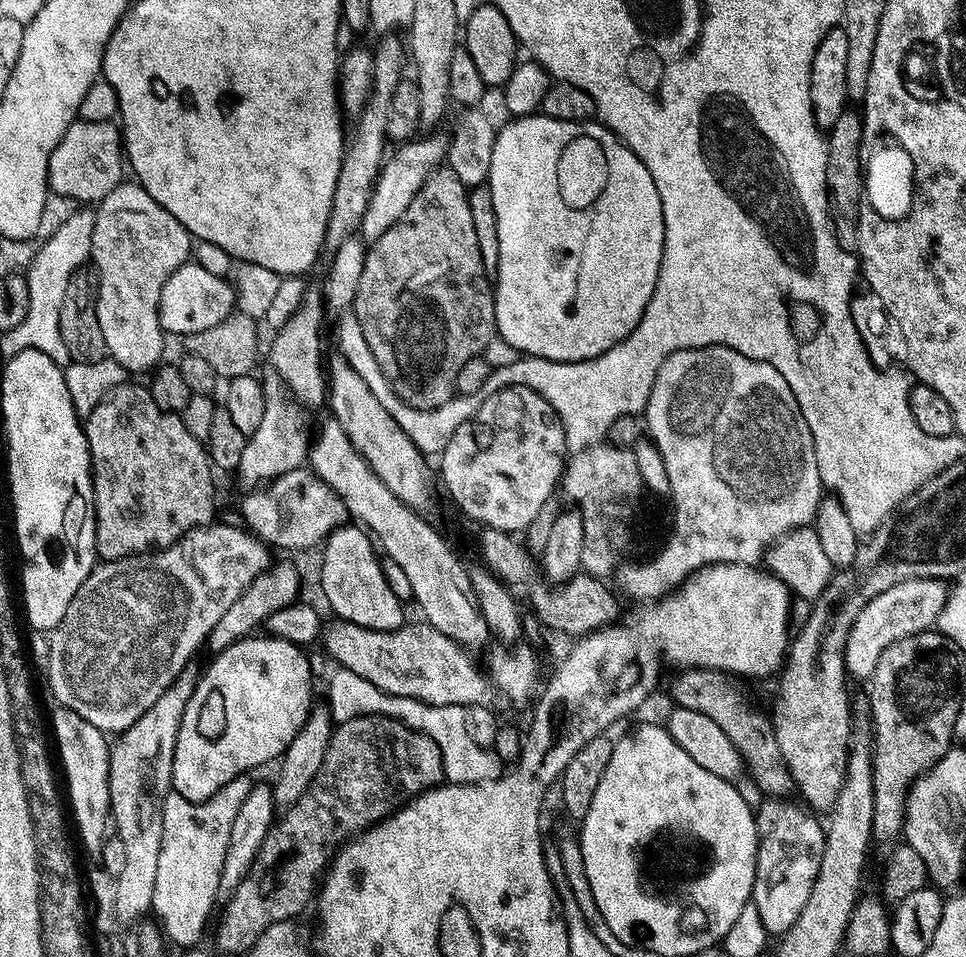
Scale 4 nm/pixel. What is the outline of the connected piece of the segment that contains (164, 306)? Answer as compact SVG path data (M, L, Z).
M189 262L167 279L159 298L159 320L165 333L185 336L206 330L224 321L235 309L235 288L225 278L207 273L202 266Z

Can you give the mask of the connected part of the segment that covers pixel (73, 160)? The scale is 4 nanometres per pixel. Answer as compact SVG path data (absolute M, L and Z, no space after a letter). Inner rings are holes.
M81 118L73 120L50 154L49 189L55 195L57 192L68 200L81 200L81 205L92 206L108 197L110 190L125 183L125 180L126 157L121 129L112 122L92 122Z

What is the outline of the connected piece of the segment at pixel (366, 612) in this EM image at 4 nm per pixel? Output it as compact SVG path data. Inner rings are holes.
M346 522L341 528L334 529L328 539L323 541L323 548L324 553L320 556L320 588L324 591L325 602L332 607L333 617L383 632L404 627L405 605L398 594L390 590L390 582L386 582L377 545L363 527Z

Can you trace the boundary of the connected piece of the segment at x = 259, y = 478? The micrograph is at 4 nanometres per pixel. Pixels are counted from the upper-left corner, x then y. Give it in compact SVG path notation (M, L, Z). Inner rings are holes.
M309 295L300 309L273 335L276 337L272 340L268 360L285 393L280 388L267 389L266 415L262 417L258 430L248 437L246 450L242 450L242 462L235 471L235 475L240 476L241 482L245 484L245 489L263 486L290 470L303 468L308 459L310 432L308 436L304 416L296 404L304 408L316 408L326 400L326 364L323 359L320 361L321 297L317 296Z

